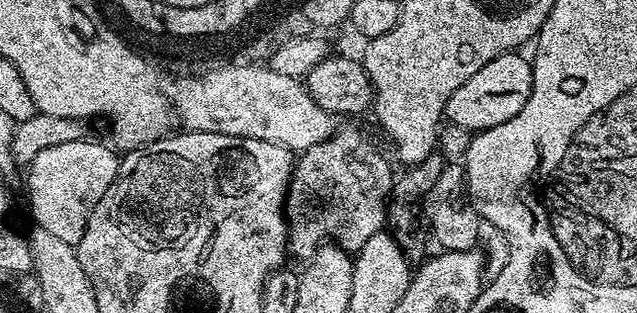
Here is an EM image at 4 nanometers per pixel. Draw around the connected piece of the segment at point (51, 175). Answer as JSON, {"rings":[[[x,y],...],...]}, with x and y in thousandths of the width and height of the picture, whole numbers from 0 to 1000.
{"rings":[[[140,444],[102,450],[102,463],[83,463],[58,489],[46,524],[44,546],[49,550],[42,559],[42,623],[49,633],[53,722],[71,732],[71,744],[89,757],[89,770],[113,783],[127,770],[152,642],[159,642],[165,604],[177,591],[177,565],[184,565],[187,537],[188,498],[173,466],[141,457]]]}

